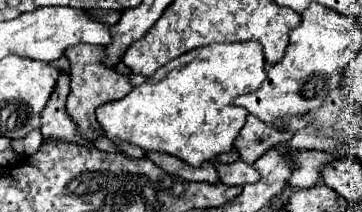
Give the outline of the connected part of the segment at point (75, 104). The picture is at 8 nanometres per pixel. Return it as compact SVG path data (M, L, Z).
M76 45L72 49L68 49L68 53L64 53L66 59L70 61L70 95L68 95L68 103L66 103L66 111L70 115L70 119L76 123L76 133L88 141L96 141L98 137L104 135L104 131L100 129L100 123L94 121L94 111L96 107L104 105L104 103L112 103L118 101L122 97L126 97L126 93L132 89L128 77L116 73L114 69L106 67L102 63L104 57L104 47L100 45Z

